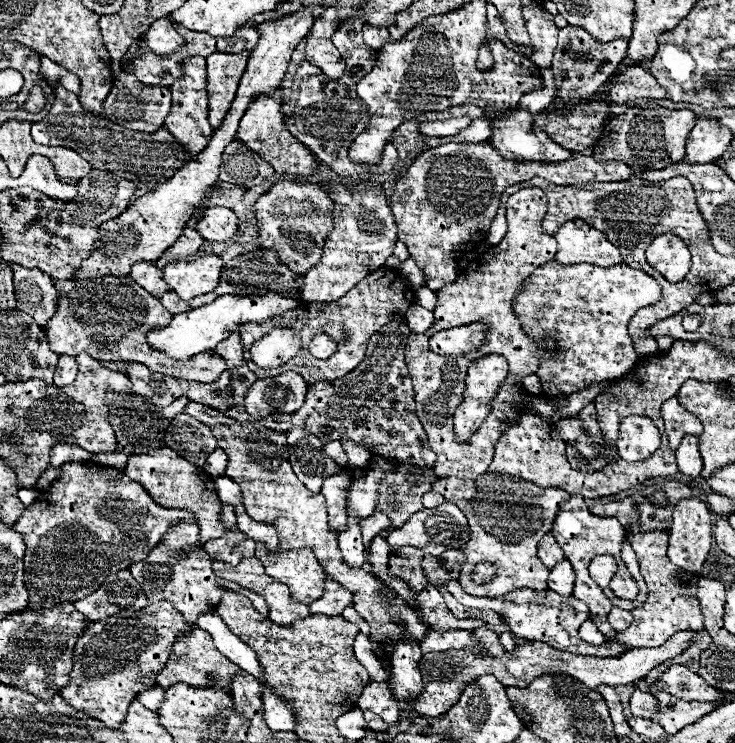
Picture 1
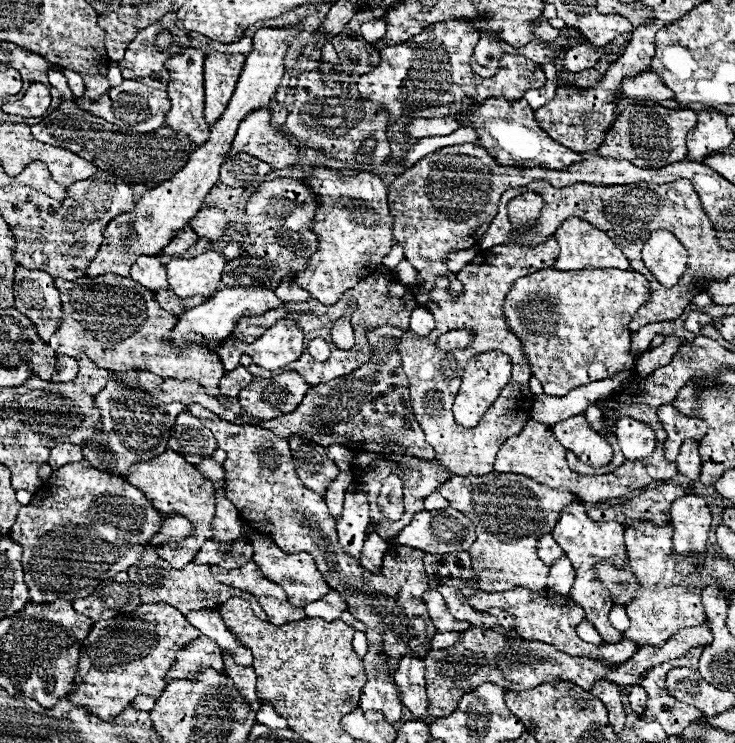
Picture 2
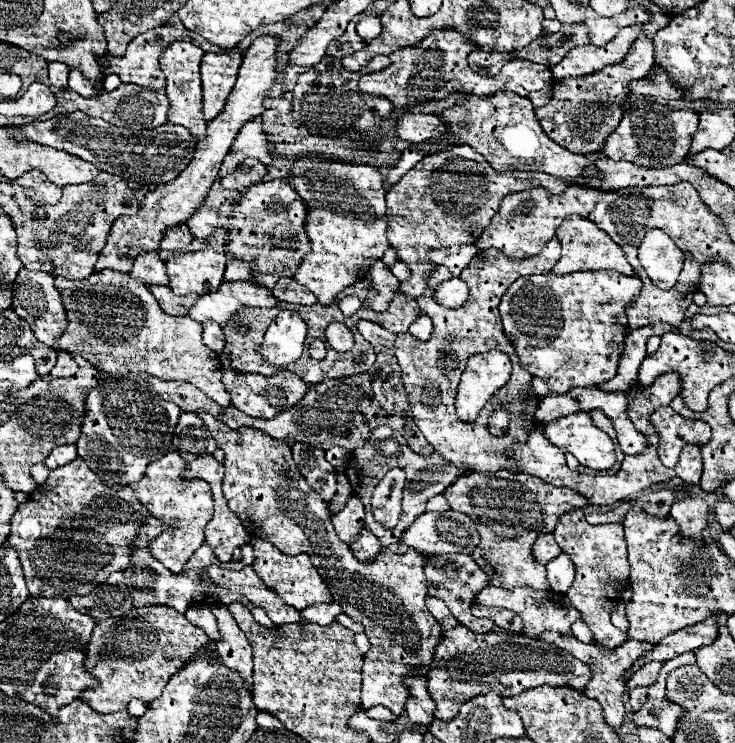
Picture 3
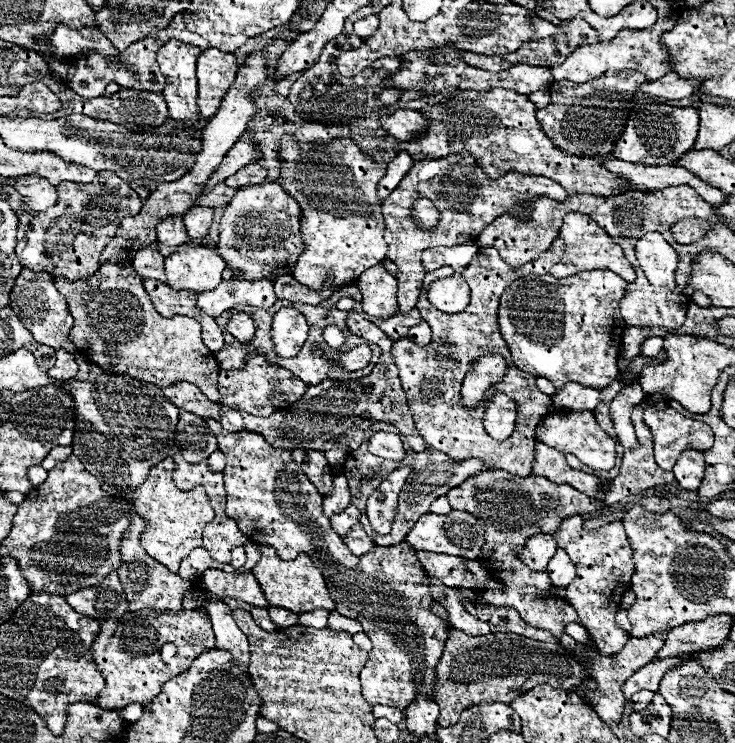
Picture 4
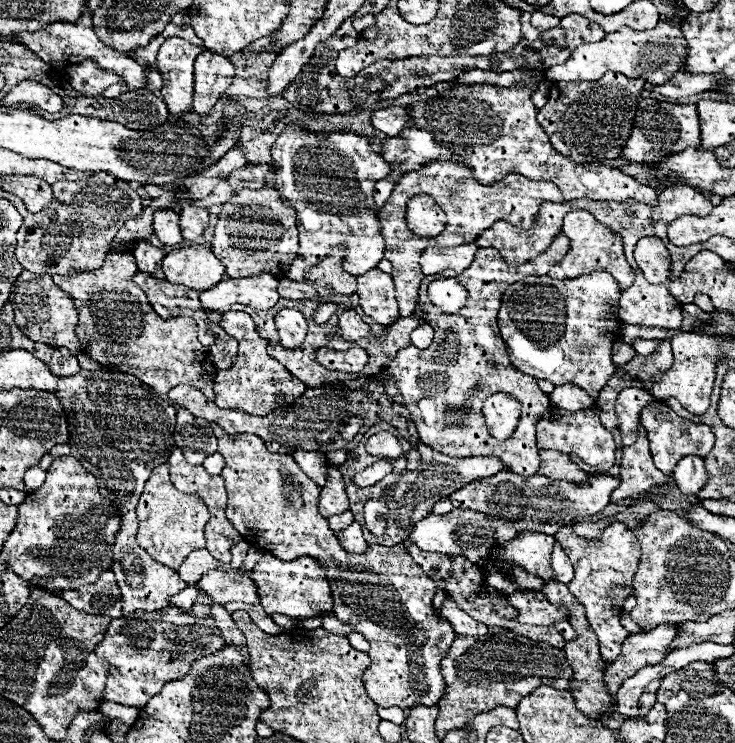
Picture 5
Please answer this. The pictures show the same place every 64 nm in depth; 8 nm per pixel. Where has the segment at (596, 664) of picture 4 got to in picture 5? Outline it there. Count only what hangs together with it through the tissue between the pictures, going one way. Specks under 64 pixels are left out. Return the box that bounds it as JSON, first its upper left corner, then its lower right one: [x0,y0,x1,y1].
[606,624,682,696]

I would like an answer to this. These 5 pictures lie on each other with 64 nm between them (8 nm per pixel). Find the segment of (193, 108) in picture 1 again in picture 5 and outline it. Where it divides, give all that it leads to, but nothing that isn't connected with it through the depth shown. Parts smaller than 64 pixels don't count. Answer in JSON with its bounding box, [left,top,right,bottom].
[157,38,203,114]

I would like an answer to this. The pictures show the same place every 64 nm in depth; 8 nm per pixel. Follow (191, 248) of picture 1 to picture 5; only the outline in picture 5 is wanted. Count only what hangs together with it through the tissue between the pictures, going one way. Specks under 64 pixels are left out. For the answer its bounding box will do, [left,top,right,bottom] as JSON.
[154,210,180,246]

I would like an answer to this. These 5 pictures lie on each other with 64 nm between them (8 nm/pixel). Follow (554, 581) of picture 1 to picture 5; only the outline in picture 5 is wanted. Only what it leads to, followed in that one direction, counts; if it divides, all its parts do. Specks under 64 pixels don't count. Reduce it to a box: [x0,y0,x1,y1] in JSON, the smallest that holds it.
[552,544,574,584]

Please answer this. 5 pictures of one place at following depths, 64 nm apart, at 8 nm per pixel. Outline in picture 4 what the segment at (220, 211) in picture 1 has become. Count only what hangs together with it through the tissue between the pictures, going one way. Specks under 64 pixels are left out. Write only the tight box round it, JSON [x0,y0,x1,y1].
[182,206,212,240]

